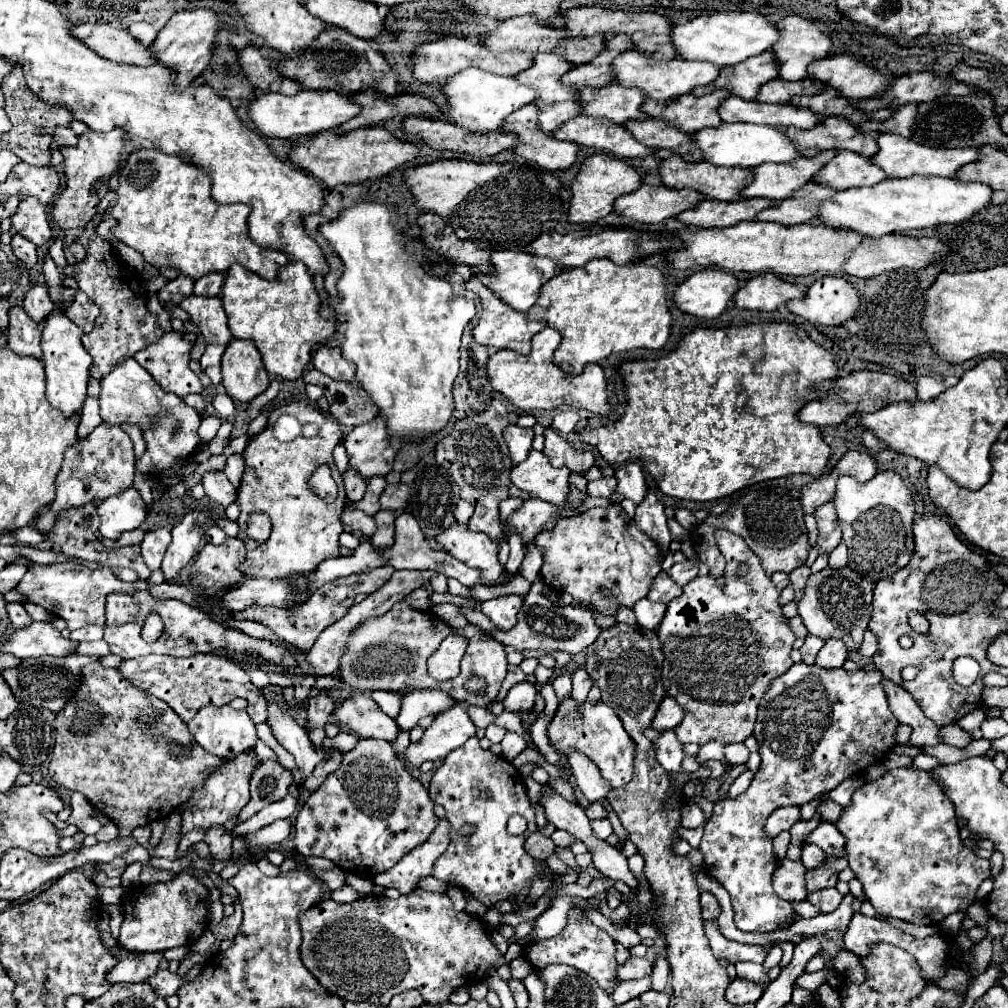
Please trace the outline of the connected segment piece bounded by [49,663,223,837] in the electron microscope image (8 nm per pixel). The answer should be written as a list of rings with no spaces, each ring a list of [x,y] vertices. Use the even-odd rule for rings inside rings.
[[[89,663],[87,669],[83,669],[83,685],[55,717],[55,747],[49,763],[51,779],[65,789],[81,791],[99,811],[121,827],[119,837],[131,835],[135,827],[167,819],[173,809],[185,803],[193,795],[193,789],[201,787],[221,765],[223,759],[199,747],[189,727],[179,721],[177,713],[173,713],[165,701],[143,693],[117,669],[105,669],[99,663]]]

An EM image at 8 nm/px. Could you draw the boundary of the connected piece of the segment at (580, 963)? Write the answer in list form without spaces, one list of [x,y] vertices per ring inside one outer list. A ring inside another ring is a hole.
[[[581,907],[571,911],[571,921],[567,925],[567,929],[563,929],[563,933],[559,933],[559,937],[551,937],[547,941],[537,941],[535,945],[525,947],[527,955],[525,959],[537,967],[543,969],[549,963],[567,963],[573,965],[575,969],[585,971],[587,975],[591,975],[601,989],[605,989],[607,993],[613,991],[615,987],[615,941],[599,927],[595,927],[591,921],[587,921],[585,913]]]

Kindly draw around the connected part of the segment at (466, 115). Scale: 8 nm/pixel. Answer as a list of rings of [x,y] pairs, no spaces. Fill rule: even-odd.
[[[465,69],[461,73],[457,73],[455,77],[447,79],[445,85],[441,87],[441,91],[445,93],[447,101],[449,101],[449,115],[453,119],[453,123],[463,125],[471,131],[479,131],[479,133],[487,133],[487,131],[497,131],[503,127],[505,119],[521,109],[523,105],[529,105],[537,99],[537,91],[531,85],[523,85],[517,81],[517,77],[513,75],[497,75],[497,73],[489,73],[483,69]]]

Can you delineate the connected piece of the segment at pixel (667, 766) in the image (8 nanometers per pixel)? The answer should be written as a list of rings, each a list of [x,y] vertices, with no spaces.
[[[663,731],[661,737],[657,741],[653,741],[655,745],[655,753],[657,753],[657,761],[659,765],[667,771],[667,773],[683,773],[683,743],[677,739],[677,735],[673,731]]]

